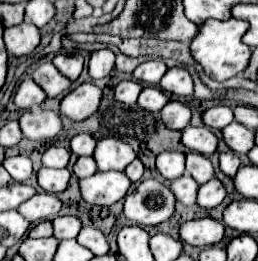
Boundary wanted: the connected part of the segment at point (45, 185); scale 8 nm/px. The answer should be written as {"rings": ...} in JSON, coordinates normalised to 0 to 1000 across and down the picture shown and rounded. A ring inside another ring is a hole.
{"rings":[[[159,644],[143,659],[143,705],[174,728],[174,736],[198,736],[198,743],[229,743],[260,720],[267,705],[267,674],[275,659],[267,651],[213,651],[213,644]]]}

